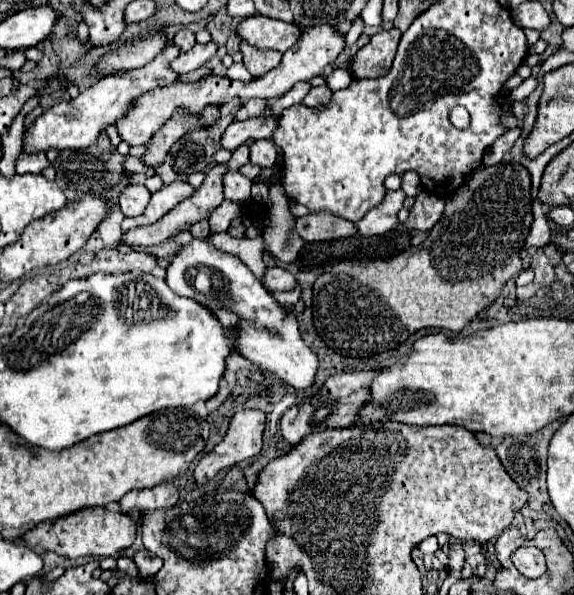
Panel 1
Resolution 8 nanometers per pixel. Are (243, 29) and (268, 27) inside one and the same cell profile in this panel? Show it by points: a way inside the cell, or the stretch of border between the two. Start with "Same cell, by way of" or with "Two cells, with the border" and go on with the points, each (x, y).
Same cell, by way of (265, 20)

